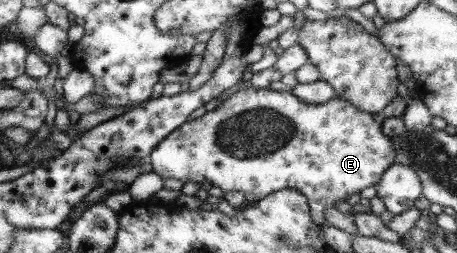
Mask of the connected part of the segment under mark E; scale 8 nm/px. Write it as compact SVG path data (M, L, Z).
M269 87L265 89L248 88L236 91L222 101L215 109L205 111L200 117L180 124L173 132L170 132L170 134L167 134L165 138L162 138L155 144L147 157L149 157L152 172L160 176L161 179L175 178L175 180L180 180L182 183L198 182L201 184L201 182L209 182L211 186L220 188L223 193L231 191L241 192L245 197L247 205L255 204L256 201L261 200L271 191L278 191L279 189L297 190L306 198L307 206L309 207L309 216L312 221L315 224L321 225L325 222L324 212L326 210L335 207L336 202L347 200L351 194L357 194L363 188L369 188L369 186L377 184L380 176L394 163L396 152L394 151L391 138L388 138L381 131L383 119L380 112L377 114L367 114L366 112L357 110L346 100L335 97L330 98L323 104L305 104L303 101L297 100L291 91L273 91Z

